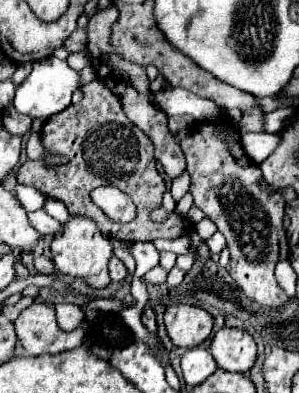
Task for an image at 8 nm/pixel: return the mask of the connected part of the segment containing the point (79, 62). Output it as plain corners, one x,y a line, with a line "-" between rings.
85,50
83,52
71,52
69,58
67,58
67,64
73,66
75,70
81,70
81,68
85,68
89,64
89,56
87,56

